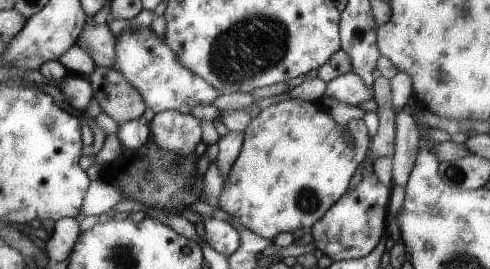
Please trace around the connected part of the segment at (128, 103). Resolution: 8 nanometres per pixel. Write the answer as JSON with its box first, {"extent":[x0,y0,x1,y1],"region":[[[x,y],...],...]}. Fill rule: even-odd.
{"extent":[87,65,148,125],"region":[[[97,65],[87,80],[91,84],[93,98],[118,125],[142,118],[148,108],[137,88],[131,86],[125,76],[113,67]]]}

